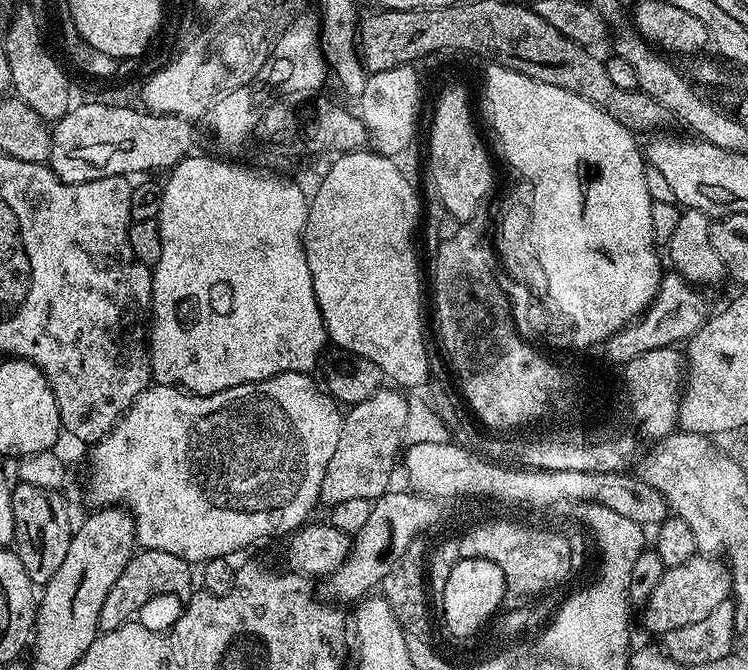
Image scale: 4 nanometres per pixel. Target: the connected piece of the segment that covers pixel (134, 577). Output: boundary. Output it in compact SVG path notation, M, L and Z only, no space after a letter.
M149 548L137 551L132 561L122 570L118 582L110 586L110 594L106 594L106 602L102 602L100 615L100 632L118 630L118 626L129 623L135 612L140 612L151 600L159 596L177 596L180 602L186 602L194 595L192 588L192 572L187 560L178 558L178 554L170 554L166 550L150 550Z

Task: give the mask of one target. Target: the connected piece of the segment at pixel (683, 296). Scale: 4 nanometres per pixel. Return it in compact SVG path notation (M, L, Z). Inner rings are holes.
M675 272L665 273L660 279L655 299L643 316L632 321L622 331L615 332L606 342L607 360L617 366L623 366L647 350L667 348L691 339L710 314L708 304L699 292L701 291L697 287Z

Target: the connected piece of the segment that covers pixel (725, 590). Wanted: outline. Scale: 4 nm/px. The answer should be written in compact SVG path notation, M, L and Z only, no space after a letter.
M697 554L692 557L689 564L674 566L664 571L662 582L658 582L658 586L654 586L650 598L642 605L644 624L650 631L657 632L657 634L678 630L678 626L690 626L690 622L698 622L702 618L706 618L706 614L710 614L710 610L714 610L714 606L718 606L718 602L729 599L731 590L732 574L727 563L720 558L709 558L707 555Z

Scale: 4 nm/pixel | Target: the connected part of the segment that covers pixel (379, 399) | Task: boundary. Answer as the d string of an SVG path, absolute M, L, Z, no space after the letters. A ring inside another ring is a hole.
M385 386L374 398L353 404L344 412L338 447L334 449L334 458L330 458L330 466L326 466L326 478L322 478L320 499L325 505L333 506L350 498L373 501L389 491L392 471L397 471L398 457L406 444L410 400L403 395L407 396L395 387Z

